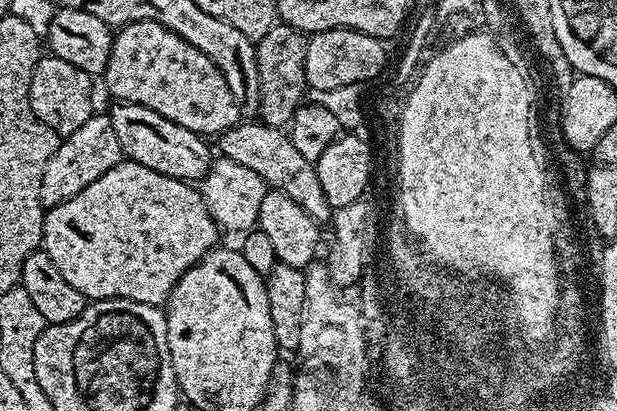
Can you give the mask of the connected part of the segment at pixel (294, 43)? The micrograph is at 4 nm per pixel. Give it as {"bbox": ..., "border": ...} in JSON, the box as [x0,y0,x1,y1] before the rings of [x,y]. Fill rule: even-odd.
{"bbox":[257,23,310,128],"border":[[[285,23],[275,24],[269,30],[267,37],[260,39],[257,55],[257,77],[259,79],[259,91],[261,90],[261,116],[264,125],[276,128],[288,127],[288,122],[294,121],[293,113],[297,110],[297,105],[301,102],[301,97],[307,91],[307,83],[305,81],[306,62],[308,60],[308,52],[310,45],[306,37],[294,28]]]}

